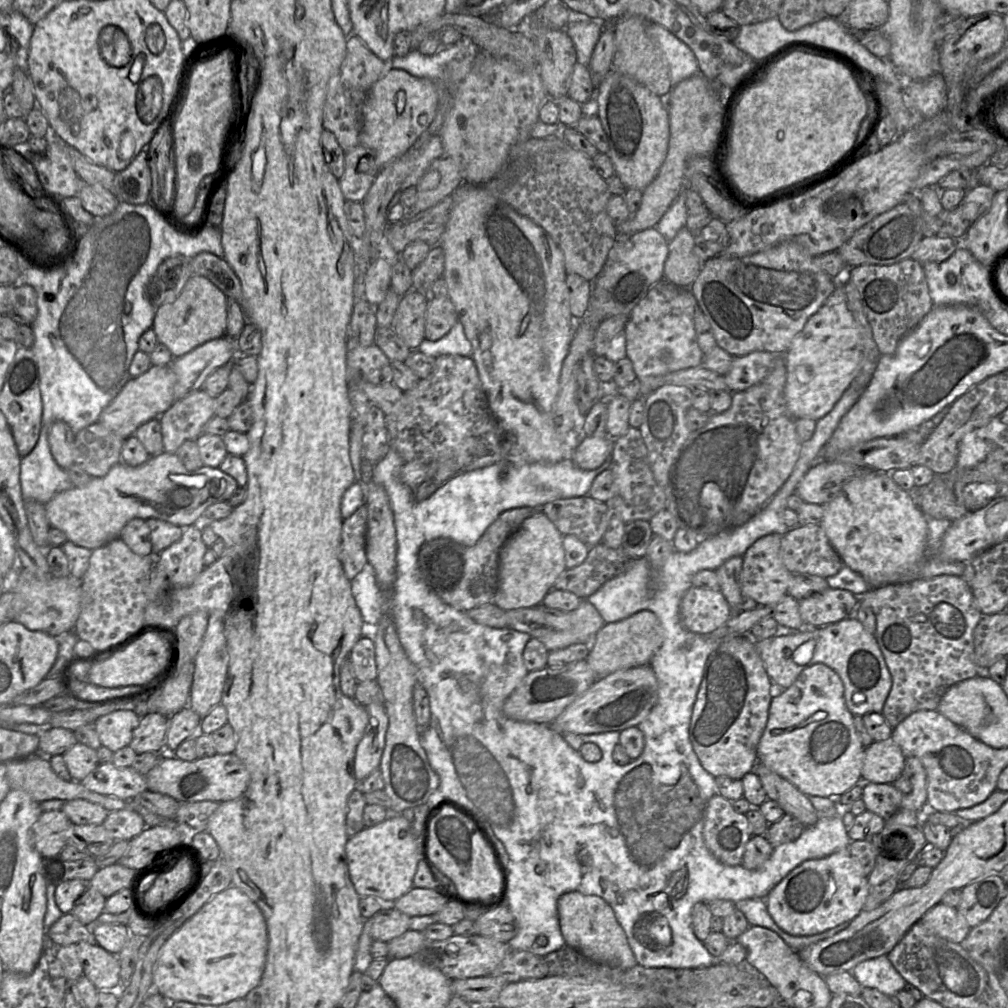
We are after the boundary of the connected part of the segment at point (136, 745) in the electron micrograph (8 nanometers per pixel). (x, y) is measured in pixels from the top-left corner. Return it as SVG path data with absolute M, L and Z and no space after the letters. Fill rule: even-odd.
M160 713L142 716L129 746L137 753L164 752L168 718Z

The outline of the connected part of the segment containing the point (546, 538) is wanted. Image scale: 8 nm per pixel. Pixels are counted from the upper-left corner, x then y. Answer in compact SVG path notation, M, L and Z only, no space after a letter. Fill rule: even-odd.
M540 510L525 519L499 553L499 585L493 604L507 611L538 606L566 569L561 534Z

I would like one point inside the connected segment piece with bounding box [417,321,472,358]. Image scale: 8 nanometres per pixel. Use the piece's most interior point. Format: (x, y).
(455, 342)

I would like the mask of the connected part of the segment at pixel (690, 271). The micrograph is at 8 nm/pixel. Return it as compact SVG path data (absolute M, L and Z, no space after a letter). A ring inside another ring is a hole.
M685 226L669 242L669 255L664 265L664 279L683 288L690 288L703 263L694 253L694 237Z

